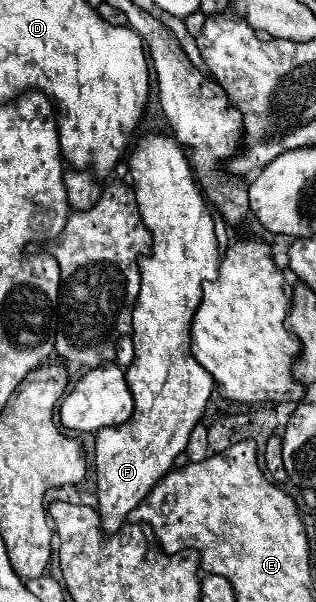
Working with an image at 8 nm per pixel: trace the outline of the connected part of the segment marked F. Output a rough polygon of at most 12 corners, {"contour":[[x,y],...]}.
{"contour":[[181,145],[129,159],[135,411],[95,433],[103,533],[171,469],[213,377],[189,351],[221,255]]}

